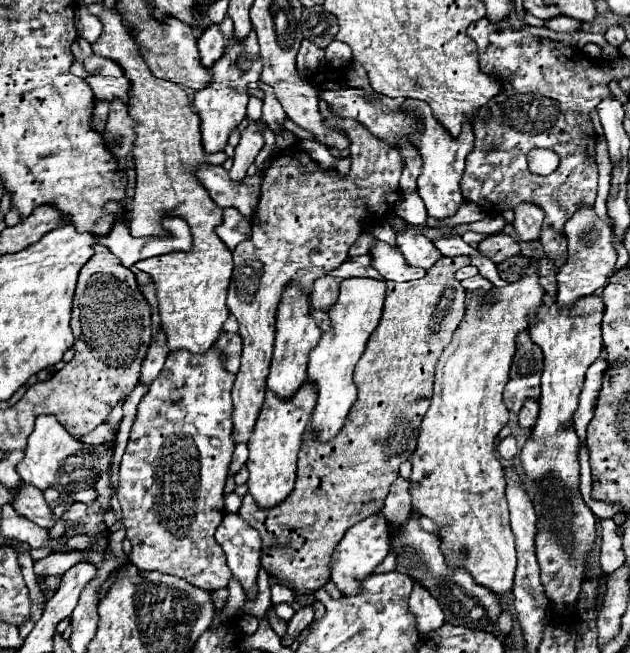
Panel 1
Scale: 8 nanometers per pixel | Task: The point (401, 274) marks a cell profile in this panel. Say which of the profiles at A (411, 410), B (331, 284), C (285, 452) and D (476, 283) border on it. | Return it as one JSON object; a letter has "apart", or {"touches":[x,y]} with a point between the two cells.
{"A":{"touches":[407,280]},"B":"apart","C":"apart","D":"apart"}

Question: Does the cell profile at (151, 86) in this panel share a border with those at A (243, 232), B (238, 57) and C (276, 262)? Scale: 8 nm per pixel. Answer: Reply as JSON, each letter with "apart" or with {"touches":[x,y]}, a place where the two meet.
{"A":{"touches":[219,236]},"B":{"touches":[200,134]},"C":{"touches":[228,284]}}

